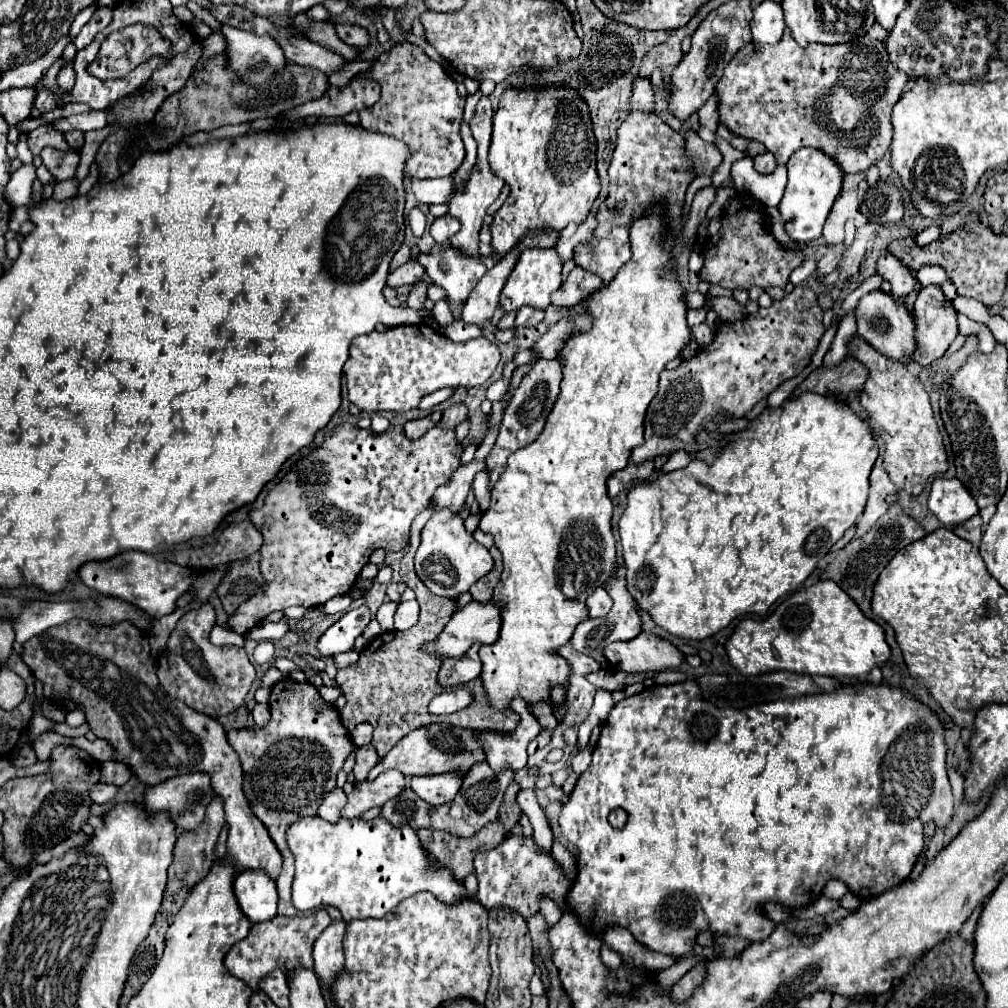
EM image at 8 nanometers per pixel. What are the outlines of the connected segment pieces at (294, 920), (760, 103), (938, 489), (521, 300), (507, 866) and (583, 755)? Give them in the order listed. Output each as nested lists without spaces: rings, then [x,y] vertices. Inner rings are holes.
[[[320,909],[318,913],[314,913],[310,917],[276,915],[270,921],[252,925],[250,933],[228,951],[224,965],[228,967],[228,971],[232,975],[246,981],[252,989],[256,989],[260,985],[260,981],[276,969],[280,969],[284,973],[292,973],[296,969],[312,969],[312,943],[330,923],[332,923],[332,919],[324,909]]]
[[[784,31],[784,37],[776,45],[750,43],[744,49],[750,51],[738,51],[728,67],[724,67],[724,75],[716,85],[720,123],[734,135],[764,143],[778,165],[786,165],[790,155],[802,147],[820,149],[840,165],[844,175],[868,171],[884,157],[892,139],[892,107],[900,99],[908,77],[898,73],[888,61],[882,41],[864,35],[852,43],[838,43],[832,47],[810,43],[802,49],[792,39],[792,31]]]
[[[934,477],[928,507],[944,525],[950,527],[964,523],[980,511],[972,495],[968,495],[966,487],[956,477]]]
[[[542,247],[524,249],[524,253],[520,253],[516,267],[508,275],[508,281],[500,293],[500,309],[504,311],[504,315],[508,315],[512,311],[516,313],[524,305],[546,311],[550,307],[550,295],[562,283],[560,271],[562,271],[562,259],[556,255],[554,249],[542,249]]]
[[[512,835],[504,839],[492,851],[478,853],[474,859],[476,877],[478,877],[478,901],[486,907],[512,907],[524,919],[530,919],[538,911],[538,897],[548,895],[554,901],[560,897],[560,907],[568,911],[564,899],[570,889],[570,881],[562,875],[558,863],[552,859],[550,853],[544,853],[536,847],[534,839],[524,835]],[[560,885],[560,887],[558,887]]]
[[[587,746],[586,749],[578,752],[572,759],[571,766],[577,775],[581,775],[590,766],[592,760],[592,748]]]

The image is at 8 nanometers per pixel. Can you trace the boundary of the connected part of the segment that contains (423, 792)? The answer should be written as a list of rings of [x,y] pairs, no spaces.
[[[450,771],[448,775],[412,777],[410,787],[426,803],[444,805],[456,797],[462,781],[464,781],[464,775],[460,775],[460,771]]]

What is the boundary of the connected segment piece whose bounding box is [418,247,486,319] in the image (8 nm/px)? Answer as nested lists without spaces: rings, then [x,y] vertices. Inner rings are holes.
[[[440,247],[434,255],[418,255],[418,261],[424,265],[430,279],[448,293],[448,305],[454,319],[460,319],[464,299],[468,299],[472,287],[480,283],[486,273],[486,267],[474,259],[466,257],[454,247]]]

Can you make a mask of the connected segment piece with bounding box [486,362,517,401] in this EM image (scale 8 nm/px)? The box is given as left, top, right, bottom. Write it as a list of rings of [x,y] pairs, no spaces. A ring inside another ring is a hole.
[[[508,362],[504,365],[503,374],[500,379],[490,385],[487,390],[486,398],[488,400],[501,400],[506,393],[508,386],[510,385],[512,375],[517,366],[514,366],[514,362]]]

